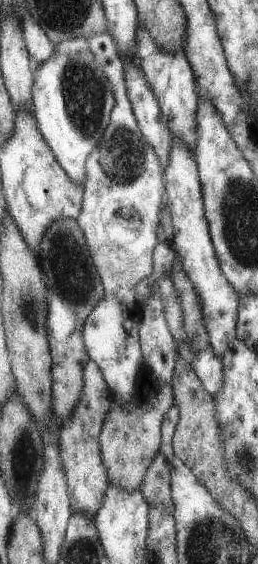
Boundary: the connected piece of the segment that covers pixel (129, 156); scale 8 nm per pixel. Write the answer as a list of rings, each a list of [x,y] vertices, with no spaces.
[[[105,30],[91,36],[88,41],[113,86],[116,103],[101,143],[87,156],[82,208],[74,219],[83,230],[104,289],[103,298],[85,319],[82,342],[90,360],[99,366],[112,397],[119,400],[119,404],[127,404],[131,402],[135,376],[141,366],[139,358],[142,350],[139,350],[139,340],[135,336],[131,340],[131,336],[125,332],[123,320],[133,316],[137,310],[142,312],[137,306],[133,288],[152,270],[152,252],[157,242],[157,222],[160,222],[157,212],[159,200],[163,200],[163,172],[155,148],[151,148],[151,144],[145,140],[130,108],[123,84],[121,58],[114,46],[113,36]]]

